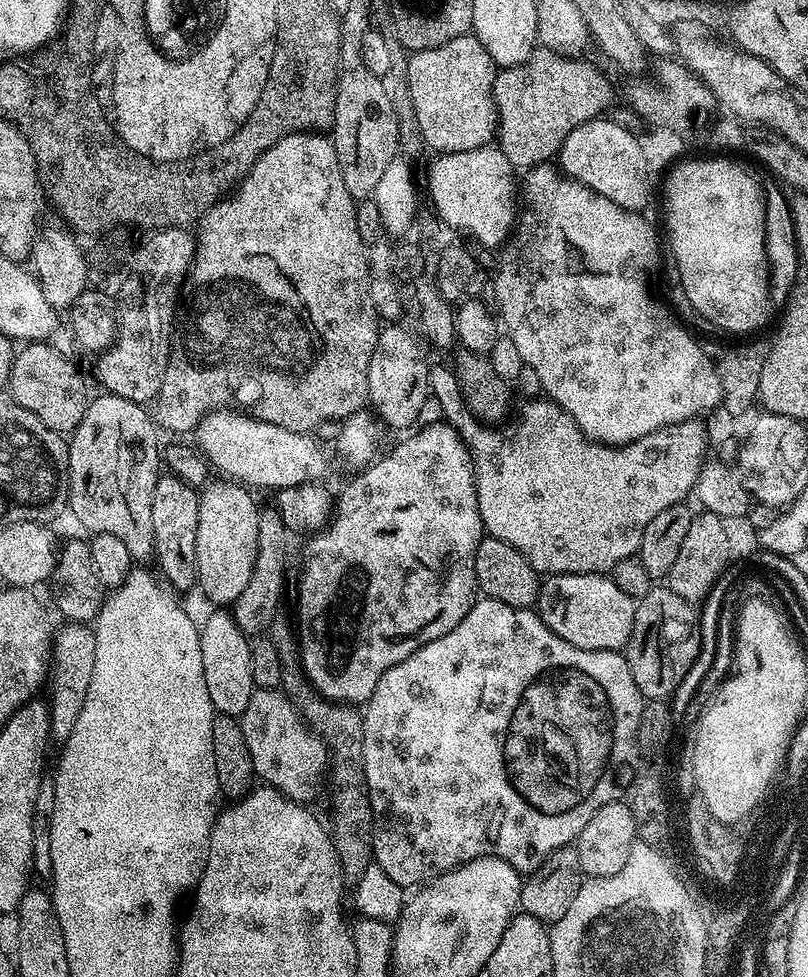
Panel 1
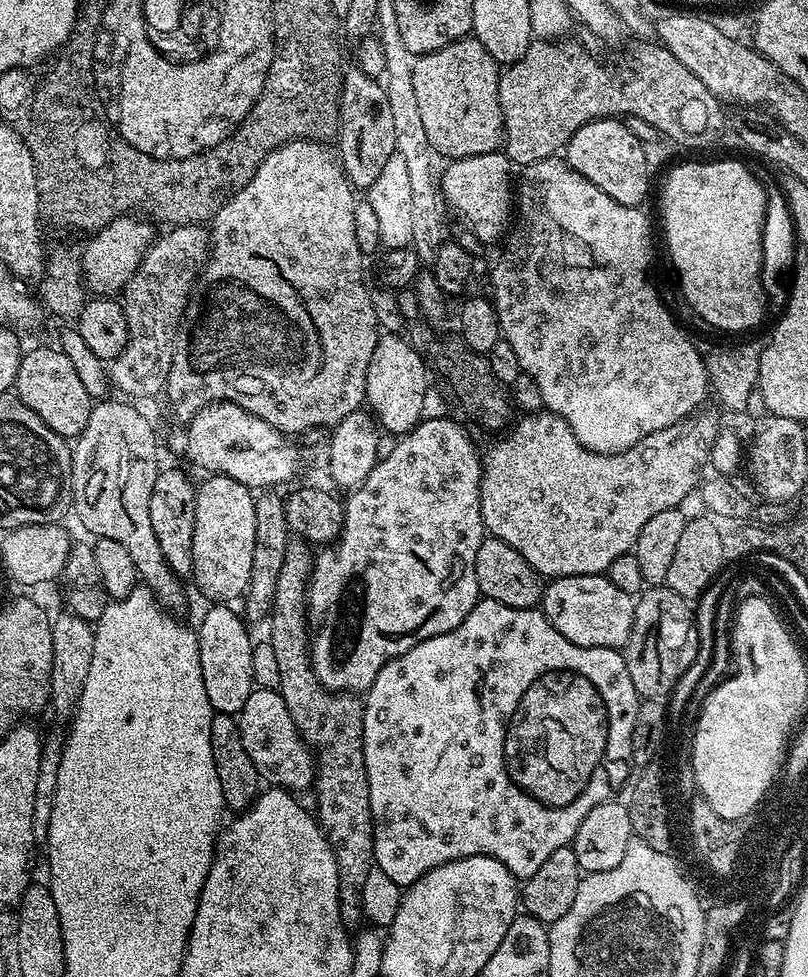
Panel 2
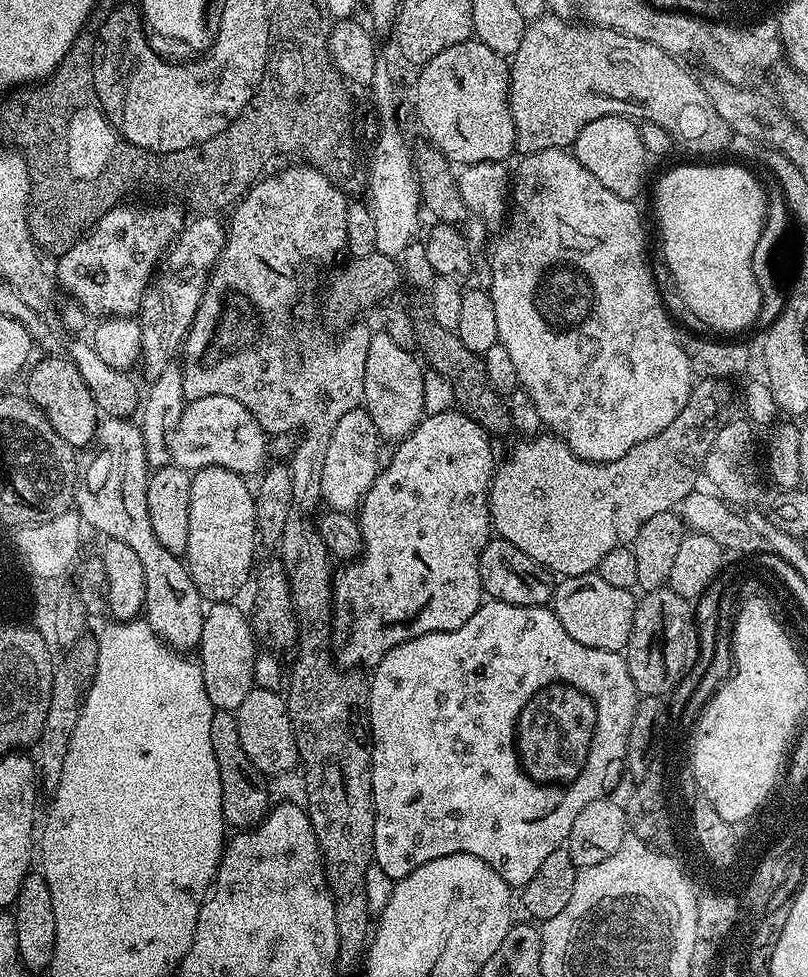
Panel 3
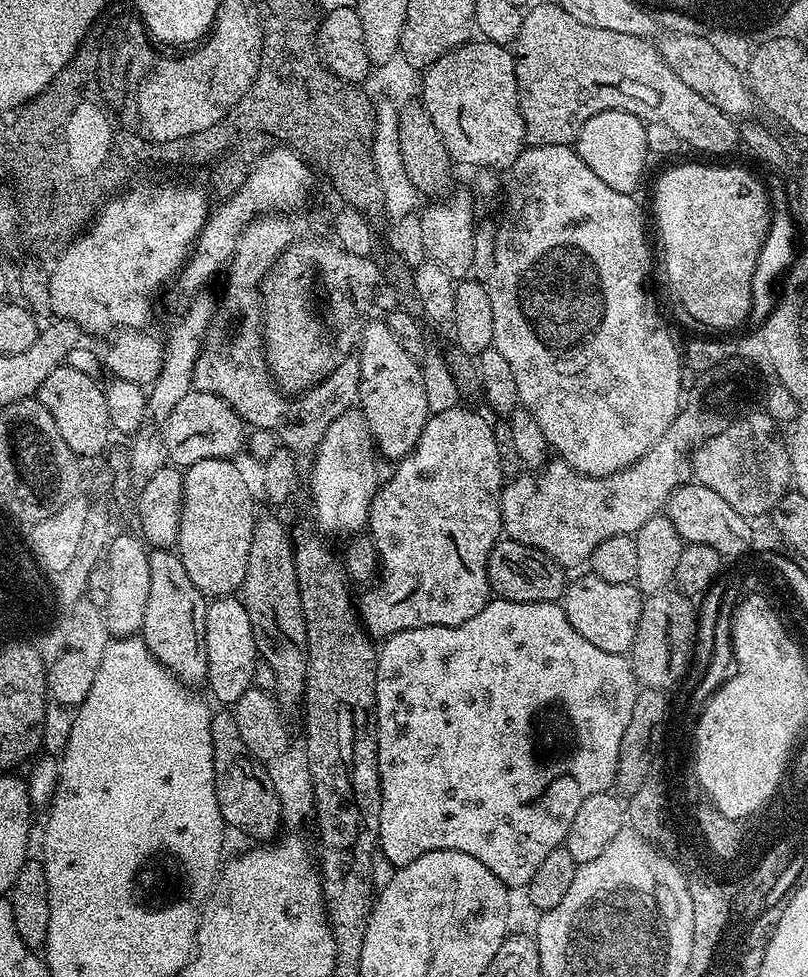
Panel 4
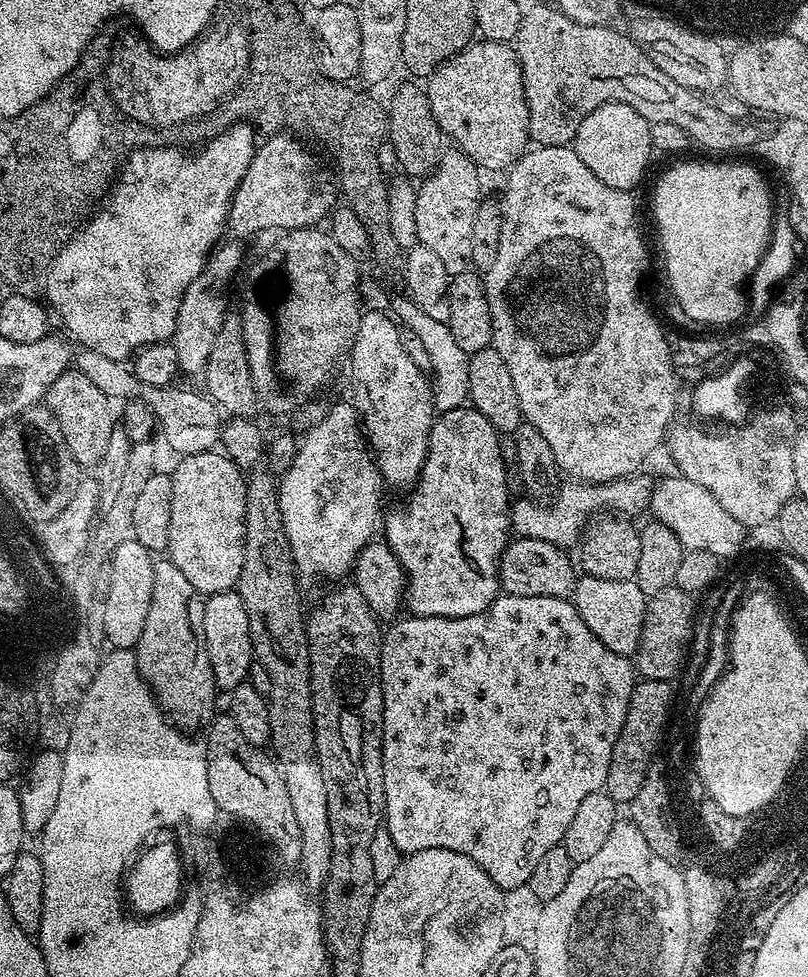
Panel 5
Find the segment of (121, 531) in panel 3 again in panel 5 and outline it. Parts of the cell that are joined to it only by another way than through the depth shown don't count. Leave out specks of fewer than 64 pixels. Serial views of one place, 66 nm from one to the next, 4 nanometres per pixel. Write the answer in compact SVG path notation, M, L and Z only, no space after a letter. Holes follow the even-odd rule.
M156 560L150 611L146 614L146 626L142 626L142 638L138 638L134 649L136 665L167 719L181 730L207 725L217 711L218 689L214 670L210 670L210 654L206 654L206 634L202 630L204 601L202 593L190 586L172 560Z

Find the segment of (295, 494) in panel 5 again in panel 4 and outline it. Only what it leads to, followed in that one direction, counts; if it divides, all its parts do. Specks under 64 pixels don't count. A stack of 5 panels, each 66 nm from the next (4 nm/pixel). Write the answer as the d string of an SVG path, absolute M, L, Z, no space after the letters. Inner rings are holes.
M359 407L347 408L342 414L338 414L338 418L334 418L334 422L330 422L320 447L316 449L311 460L312 473L309 476L307 473L306 488L308 484L308 492L312 495L312 512L316 515L315 527L324 534L329 534L328 532L359 533L367 525L368 508L372 504L372 499L376 497L376 489L382 480L382 476L376 473L376 460L378 461L376 441L373 440L370 426Z

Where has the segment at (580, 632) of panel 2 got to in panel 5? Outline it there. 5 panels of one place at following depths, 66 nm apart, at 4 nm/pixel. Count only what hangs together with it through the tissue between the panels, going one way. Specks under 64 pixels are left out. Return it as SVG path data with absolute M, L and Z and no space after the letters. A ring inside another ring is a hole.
M581 575L570 599L582 622L590 628L590 634L594 634L602 646L614 650L614 654L631 658L634 646L642 638L642 622L649 602L649 597L636 585L635 579L611 580Z

